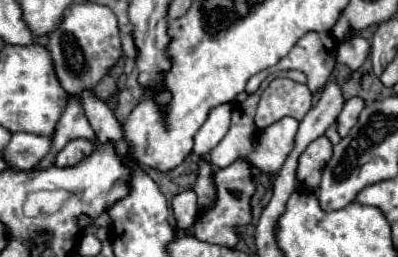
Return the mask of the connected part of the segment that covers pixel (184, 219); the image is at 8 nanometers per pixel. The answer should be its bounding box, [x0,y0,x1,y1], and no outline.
[173,191,197,229]

